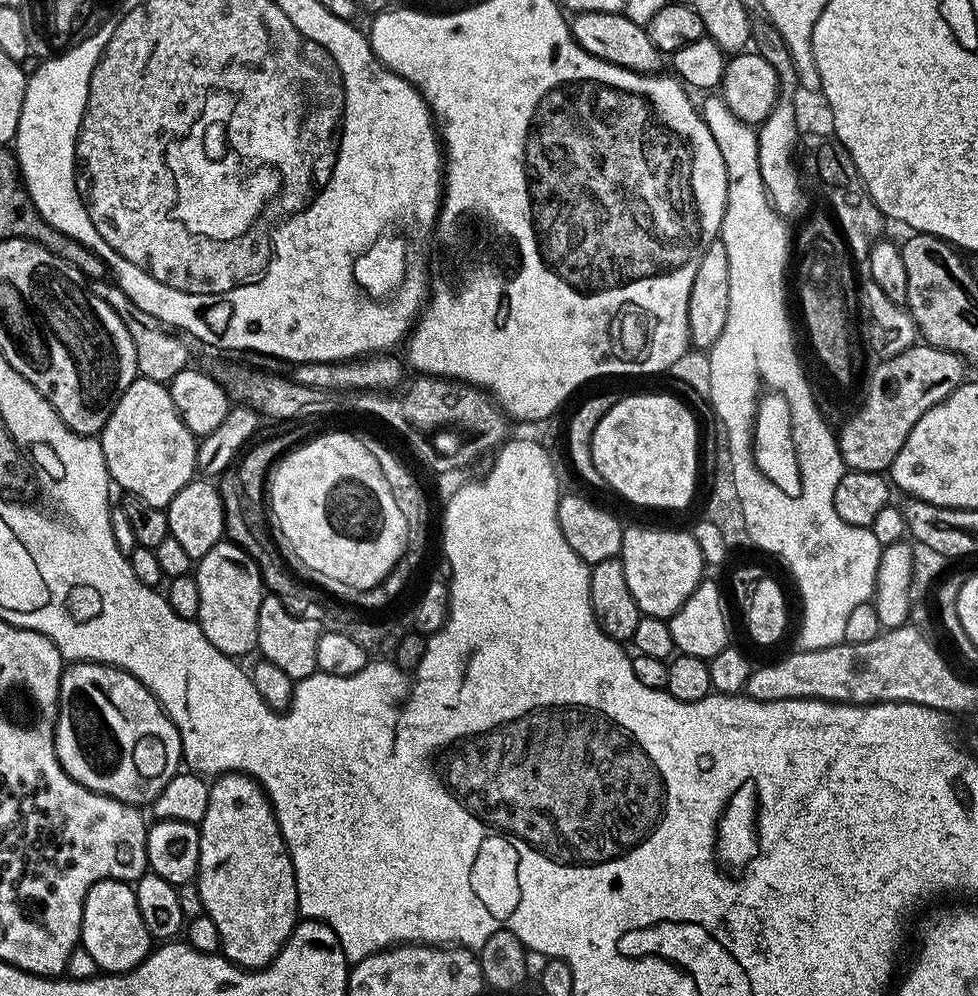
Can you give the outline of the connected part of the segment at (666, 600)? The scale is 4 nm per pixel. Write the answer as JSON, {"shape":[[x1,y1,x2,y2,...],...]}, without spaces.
{"shape":[[624,528,618,557,626,570,626,586,646,616,671,618,705,579,706,563,691,531,671,532,668,528]]}

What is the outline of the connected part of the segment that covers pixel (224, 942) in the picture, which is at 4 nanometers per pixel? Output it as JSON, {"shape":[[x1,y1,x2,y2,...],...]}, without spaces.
{"shape":[[226,772,211,781,208,789,208,805,206,814,199,822,200,830,200,871,198,873,198,885,200,884,200,900,204,903,203,911,218,926,220,935,219,951,227,960,238,965,240,968,255,970,257,968,266,968,276,959,284,949,284,943,290,939,293,930,298,923,298,890,296,889,296,871,292,865,292,856,288,852,288,843,280,832,280,824,276,821,276,813,272,810,272,802,261,788,260,783,253,780,252,777,244,775,242,772]]}

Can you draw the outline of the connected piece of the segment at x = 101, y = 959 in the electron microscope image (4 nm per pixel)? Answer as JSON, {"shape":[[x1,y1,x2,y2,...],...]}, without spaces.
{"shape":[[103,880,89,890,84,903,80,944,104,974,132,972,152,955,154,937,142,920,136,889,129,881]]}

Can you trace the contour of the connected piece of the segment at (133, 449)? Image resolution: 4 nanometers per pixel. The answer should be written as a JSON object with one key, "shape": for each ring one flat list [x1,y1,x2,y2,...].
{"shape":[[137,378,121,393,98,439,109,477,114,481,115,487,117,484,118,487,132,492,128,494,137,500,143,500,151,508,167,509,174,494,178,494,178,490,182,490,182,486,186,486,197,475,197,437,193,436,192,431,182,422,167,387,155,378]]}

